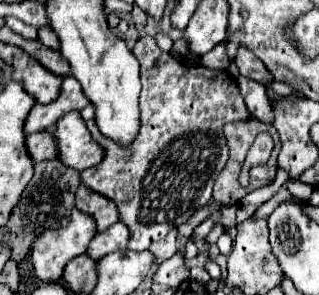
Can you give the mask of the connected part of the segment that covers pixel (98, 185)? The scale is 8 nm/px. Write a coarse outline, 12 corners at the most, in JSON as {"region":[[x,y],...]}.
{"region":[[141,37],[141,131],[81,183],[145,251],[211,199],[221,129],[251,115],[227,71]]}

